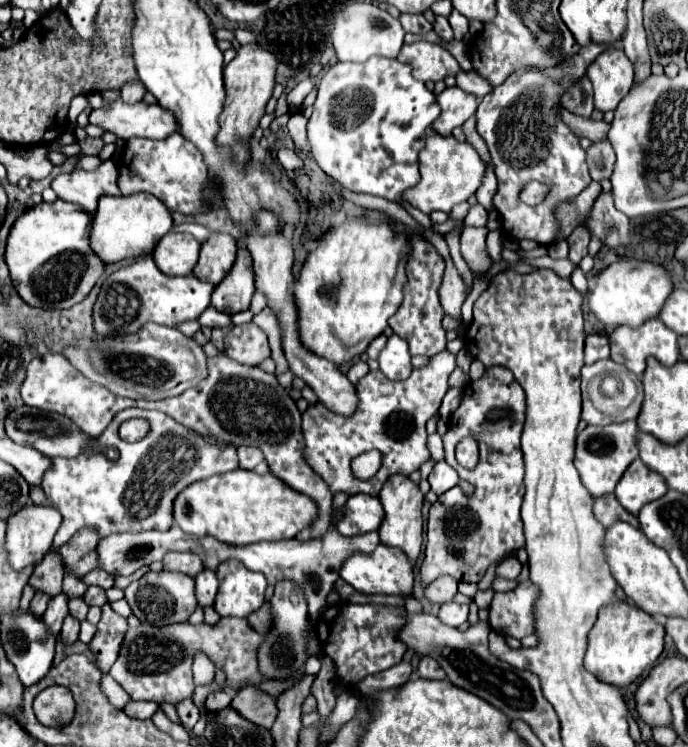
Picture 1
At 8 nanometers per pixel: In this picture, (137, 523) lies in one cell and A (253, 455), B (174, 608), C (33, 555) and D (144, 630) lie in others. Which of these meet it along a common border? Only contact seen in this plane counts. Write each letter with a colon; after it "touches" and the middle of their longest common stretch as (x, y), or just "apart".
A: touches (237, 457)
B: apart
C: touches (59, 525)
D: apart

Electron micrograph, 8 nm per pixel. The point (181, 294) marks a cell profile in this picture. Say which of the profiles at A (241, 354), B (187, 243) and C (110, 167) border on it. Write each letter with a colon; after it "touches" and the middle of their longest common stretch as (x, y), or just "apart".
A: apart
B: touches (164, 272)
C: apart

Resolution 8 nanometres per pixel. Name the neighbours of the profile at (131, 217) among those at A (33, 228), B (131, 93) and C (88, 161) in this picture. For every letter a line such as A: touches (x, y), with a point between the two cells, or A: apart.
A: touches (91, 245)
B: apart
C: apart

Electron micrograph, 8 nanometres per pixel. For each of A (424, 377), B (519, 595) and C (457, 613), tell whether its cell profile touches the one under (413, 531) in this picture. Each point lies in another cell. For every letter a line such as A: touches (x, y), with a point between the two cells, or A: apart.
A: touches (387, 481)
B: apart
C: apart

